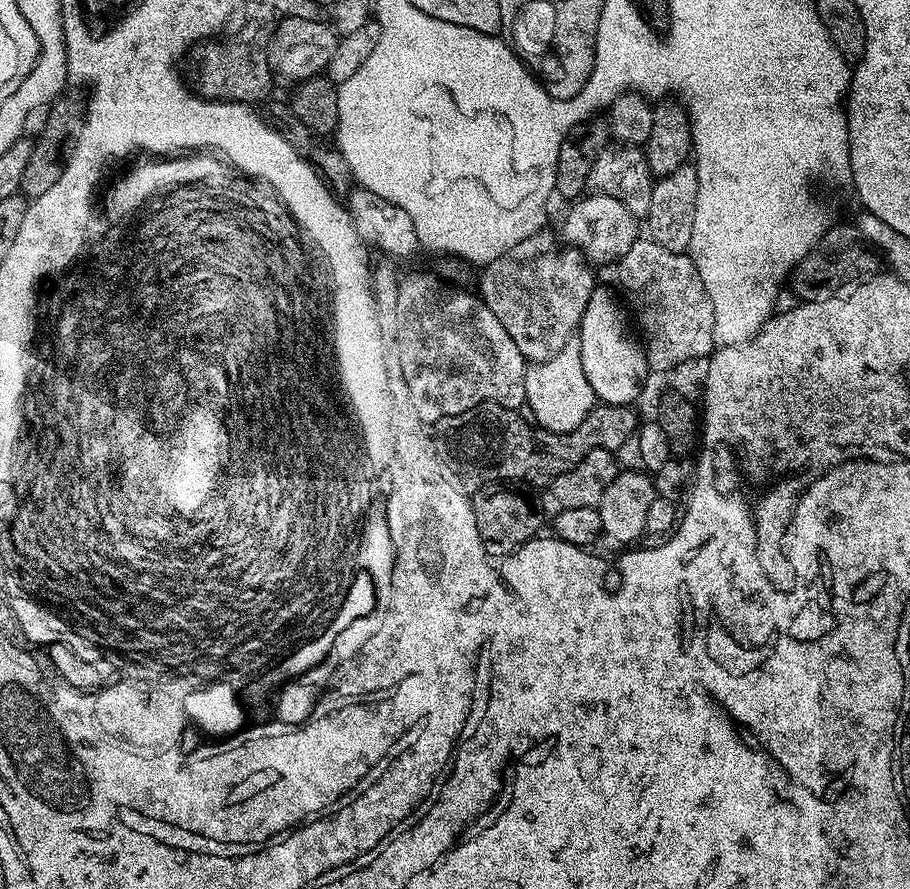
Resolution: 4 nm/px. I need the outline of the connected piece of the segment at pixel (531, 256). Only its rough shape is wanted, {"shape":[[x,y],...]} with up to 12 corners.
{"shape":[[535,232],[483,265],[480,299],[528,362],[577,335],[598,284]]}

